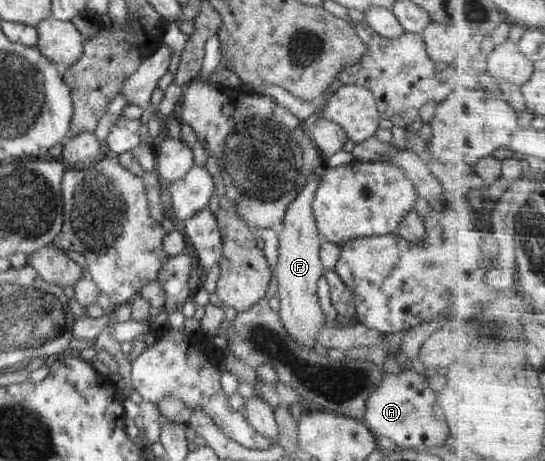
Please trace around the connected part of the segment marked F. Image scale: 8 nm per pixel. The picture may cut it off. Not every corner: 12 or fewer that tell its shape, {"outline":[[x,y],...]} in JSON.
{"outline":[[320,171],[308,176],[282,220],[279,318],[312,350],[325,315],[324,269],[312,202]]}

